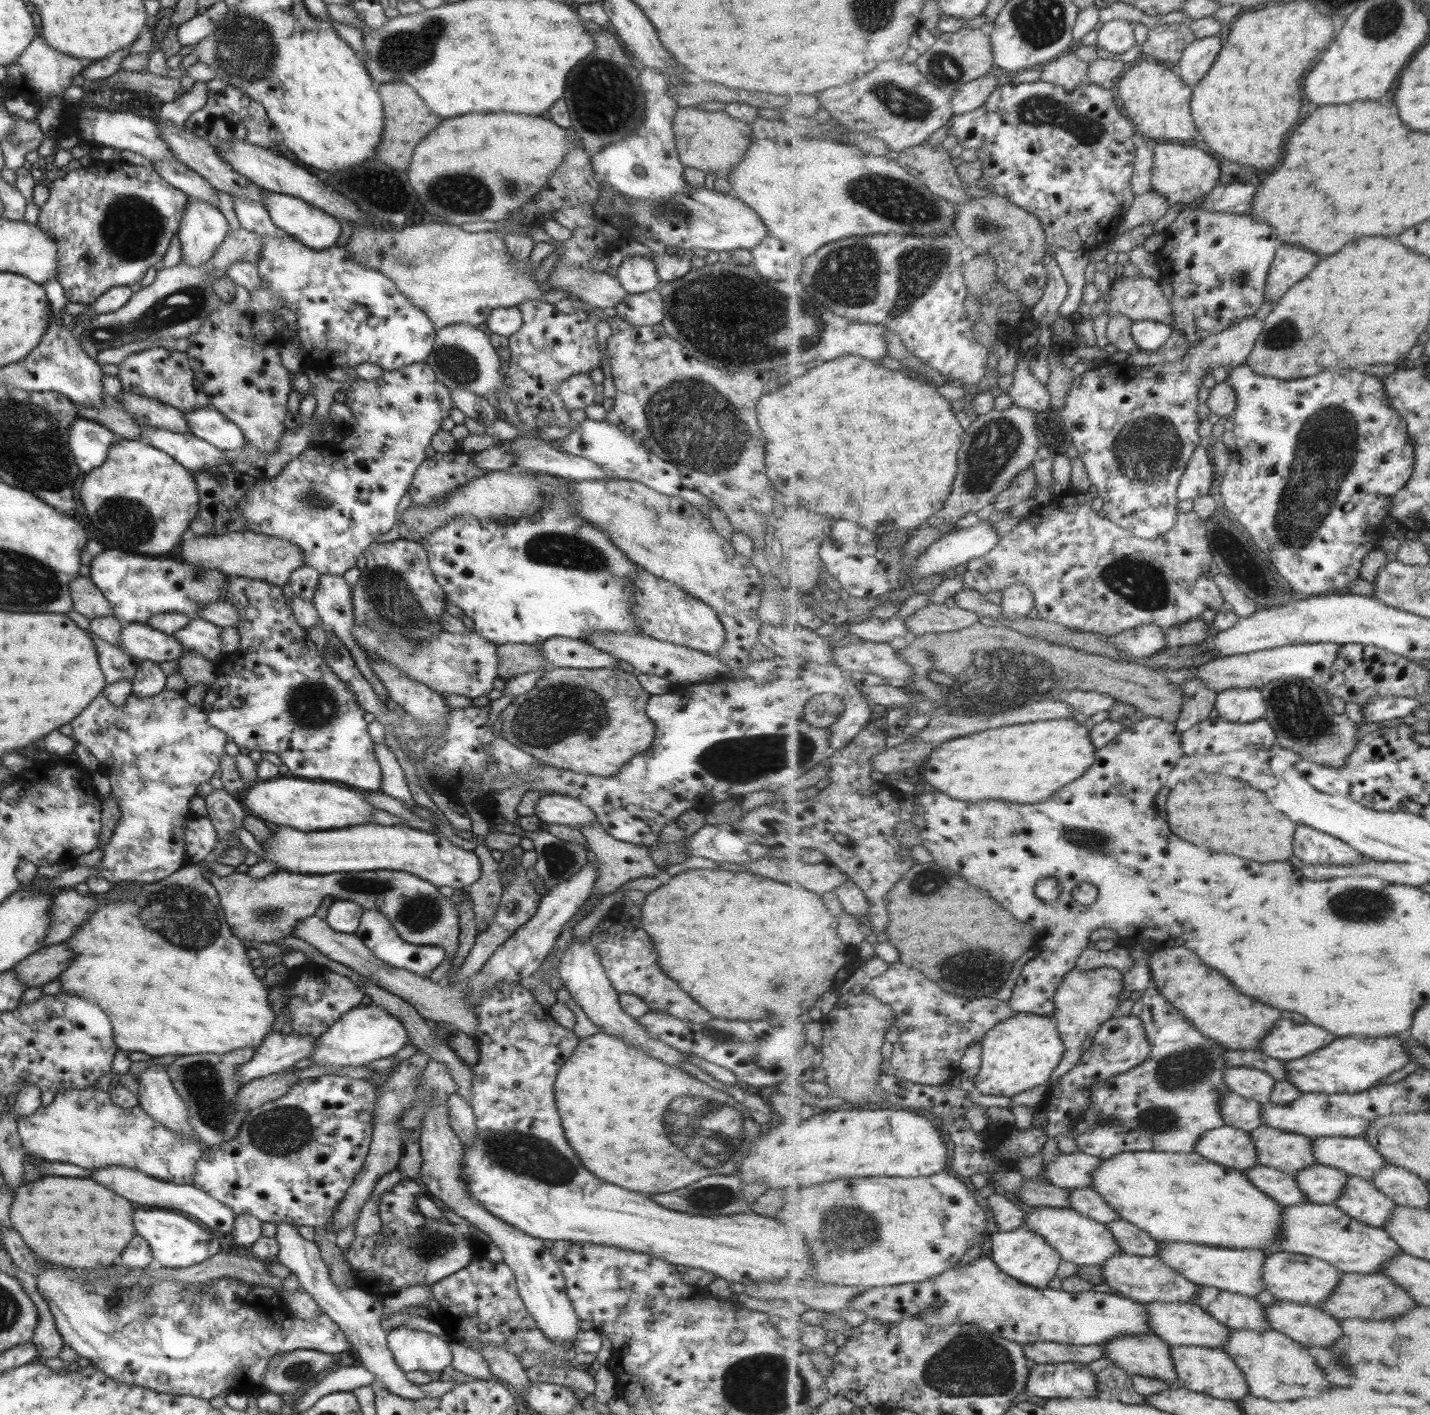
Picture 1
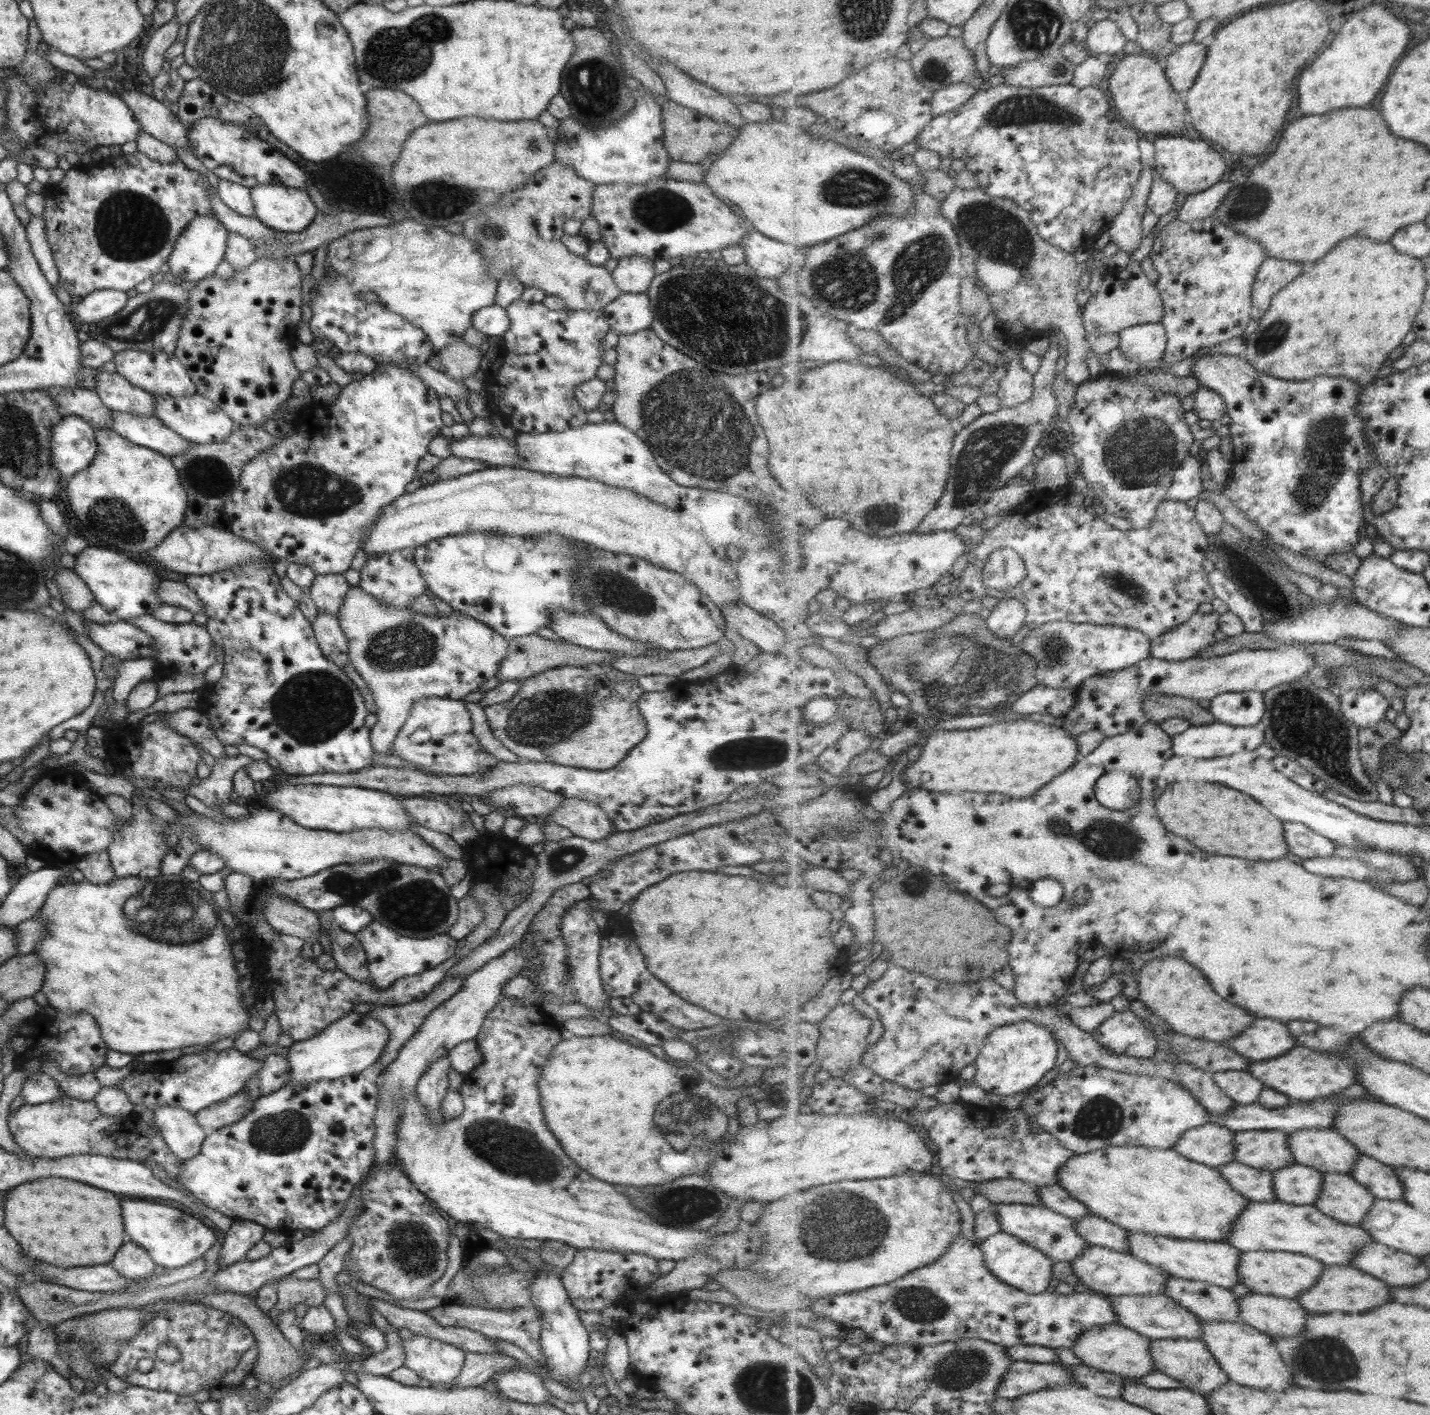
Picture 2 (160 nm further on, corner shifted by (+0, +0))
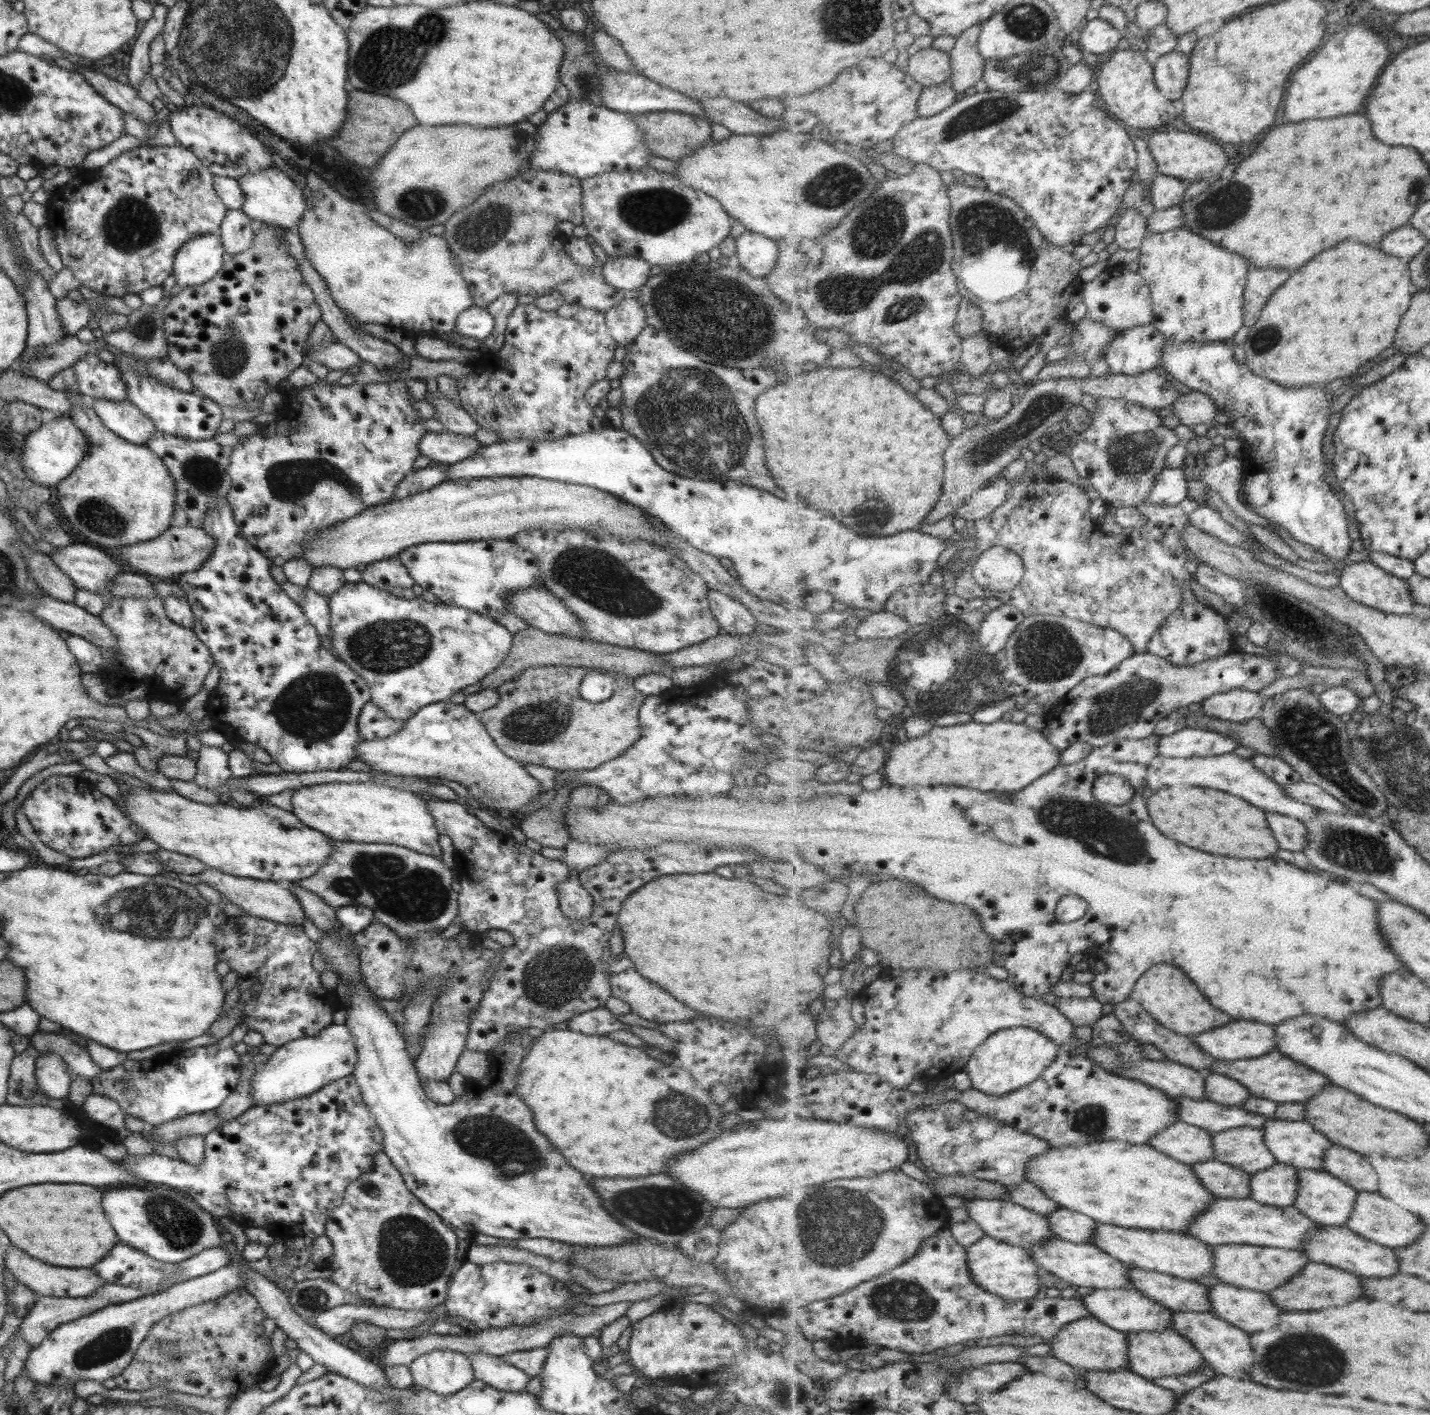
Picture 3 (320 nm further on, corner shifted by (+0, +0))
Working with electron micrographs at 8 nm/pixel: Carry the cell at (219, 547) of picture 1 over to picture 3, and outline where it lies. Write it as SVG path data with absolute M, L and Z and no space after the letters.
M187 524L181 527L169 526L157 538L148 541L118 546L117 554L119 560L137 570L139 575L177 578L180 574L194 571L210 555L213 545L213 539L203 530Z

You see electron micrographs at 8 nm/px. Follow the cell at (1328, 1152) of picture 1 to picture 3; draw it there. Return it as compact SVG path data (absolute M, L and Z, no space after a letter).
M1271 1120L1262 1130L1267 1132L1267 1147L1275 1159L1299 1169L1323 1171L1327 1150L1335 1146L1306 1120Z

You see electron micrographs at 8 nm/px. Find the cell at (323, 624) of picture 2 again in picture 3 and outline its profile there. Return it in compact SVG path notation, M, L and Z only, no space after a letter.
M304 587L302 599L298 604L305 618L313 625L318 637L331 638L327 598L318 595L312 588Z

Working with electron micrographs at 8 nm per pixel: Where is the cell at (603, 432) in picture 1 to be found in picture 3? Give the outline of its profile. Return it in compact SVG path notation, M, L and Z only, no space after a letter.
M615 427L570 435L551 441L527 441L526 439L515 439L511 441L496 442L491 445L479 447L474 455L468 456L459 462L455 462L455 464L446 465L444 468L444 480L467 480L468 478L495 477L537 477L550 481L553 480L590 486L591 488L596 488L597 490L602 490L603 492L612 494L617 498L621 498L629 504L636 506L648 514L648 516L656 518L658 521L663 523L664 526L667 526L672 533L679 535L683 540L686 540L689 545L692 545L697 550L700 550L705 554L711 554L711 556L715 556L715 558L718 559L727 558L727 560L731 560L732 566L730 571L736 577L737 582L739 582L739 584L748 593L782 606L796 606L802 604L805 597L811 591L826 590L827 592L831 592L836 600L844 603L847 607L861 608L861 610L865 608L865 610L870 610L875 613L885 611L886 602L890 600L894 592L897 592L898 588L928 583L929 578L931 578L929 574L931 574L933 570L939 568L937 566L939 554L942 555L943 550L947 550L947 547L950 546L945 545L945 542L943 542L946 538L933 537L918 530L906 530L905 532L899 532L888 537L871 537L868 535L861 535L857 532L853 532L853 530L849 530L845 524L841 524L841 522L837 522L837 520L833 520L833 518L825 516L823 512L819 512L819 510L815 510L815 508L807 508L807 504L805 504L805 502L783 502L783 500L779 500L779 498L775 498L775 496L771 496L771 494L767 494L767 492L763 492L763 490L757 490L757 488L751 488L751 486L743 486L743 484L733 482L731 479L709 482L708 480L695 480L681 476L680 474L667 472L667 470L661 468L661 466L655 462L655 459L651 454L649 454L646 447L641 445L635 437L627 435L624 430Z

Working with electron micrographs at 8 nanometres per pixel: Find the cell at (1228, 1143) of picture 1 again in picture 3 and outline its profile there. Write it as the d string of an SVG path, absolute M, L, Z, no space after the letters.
M1177 1122L1169 1130L1163 1130L1163 1134L1159 1134L1149 1145L1191 1165L1215 1159L1214 1133L1187 1122Z

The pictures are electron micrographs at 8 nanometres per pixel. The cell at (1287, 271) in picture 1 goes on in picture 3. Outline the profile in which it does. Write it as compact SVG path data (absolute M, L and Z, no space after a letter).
M1250 266L1245 296L1244 321L1249 327L1255 326L1262 316L1264 306L1270 301L1271 294L1289 280L1289 272L1273 268Z

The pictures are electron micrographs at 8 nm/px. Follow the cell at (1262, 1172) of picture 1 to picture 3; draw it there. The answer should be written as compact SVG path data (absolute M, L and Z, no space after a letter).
M1211 1159L1193 1165L1207 1191L1219 1198L1249 1198L1254 1174L1237 1166Z

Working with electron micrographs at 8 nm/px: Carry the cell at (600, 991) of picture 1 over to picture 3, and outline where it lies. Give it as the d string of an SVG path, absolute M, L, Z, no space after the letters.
M567 877L555 885L555 890L563 918L571 922L581 922L589 918L593 900L580 880Z

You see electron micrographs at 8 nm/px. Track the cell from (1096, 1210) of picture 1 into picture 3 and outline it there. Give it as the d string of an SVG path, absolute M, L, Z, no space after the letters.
M1023 1182L1019 1185L1007 1185L1009 1191L1008 1199L1015 1204L1035 1210L1039 1214L1049 1215L1056 1210L1063 1209L1063 1206L1055 1202L1050 1196L1043 1193L1037 1185L1031 1182Z

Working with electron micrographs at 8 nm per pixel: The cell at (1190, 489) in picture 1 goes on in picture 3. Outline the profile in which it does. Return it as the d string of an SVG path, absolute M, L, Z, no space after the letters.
M1167 468L1158 474L1158 480L1150 494L1150 500L1161 506L1177 506L1189 496L1189 479L1185 471Z

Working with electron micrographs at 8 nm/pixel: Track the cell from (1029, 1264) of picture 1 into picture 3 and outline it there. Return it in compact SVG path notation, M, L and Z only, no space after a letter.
M985 1235L977 1244L967 1248L967 1257L974 1281L991 1294L998 1294L1008 1302L1029 1300L1037 1296L1039 1286L1042 1284L1038 1275L1041 1268L1038 1262L1034 1261L1035 1256L1031 1250Z

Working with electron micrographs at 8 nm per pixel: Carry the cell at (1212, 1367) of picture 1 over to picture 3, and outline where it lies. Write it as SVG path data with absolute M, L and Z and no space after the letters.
M1175 1329L1162 1331L1131 1331L1126 1333L1130 1341L1130 1371L1143 1375L1146 1379L1179 1376L1202 1369L1207 1360L1199 1349Z

